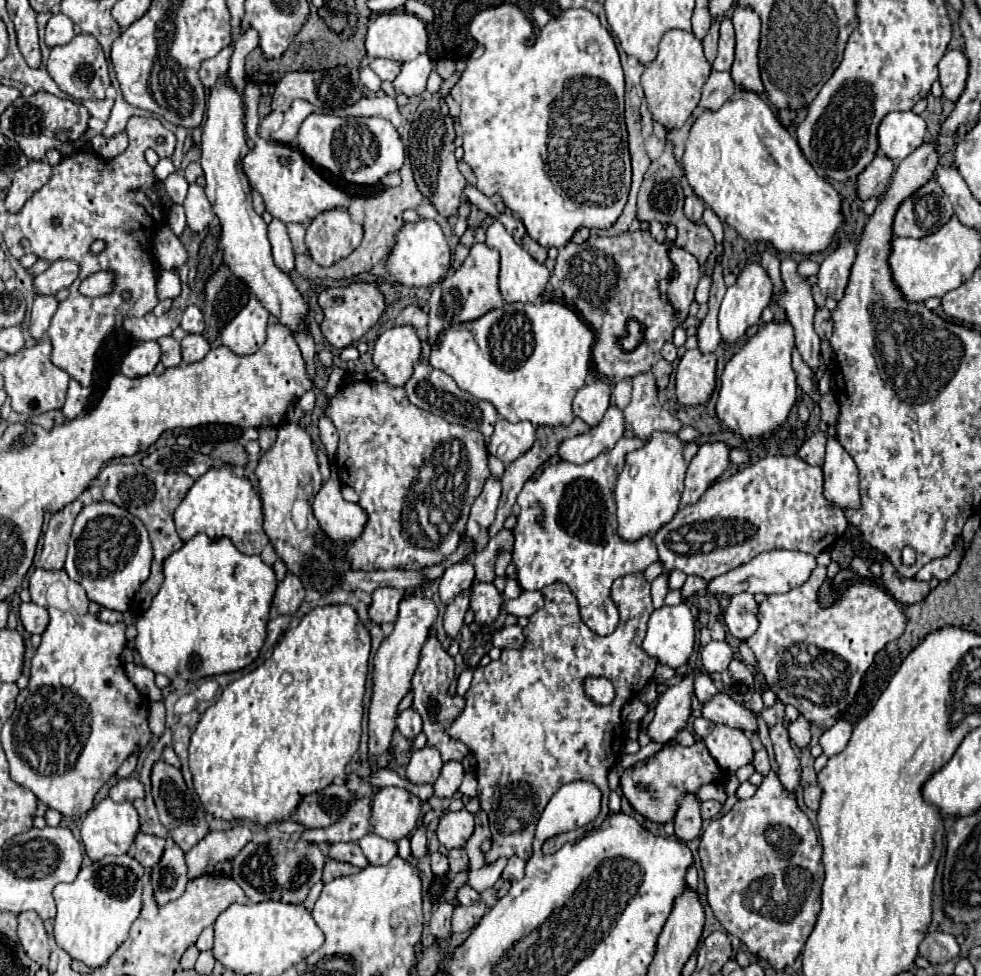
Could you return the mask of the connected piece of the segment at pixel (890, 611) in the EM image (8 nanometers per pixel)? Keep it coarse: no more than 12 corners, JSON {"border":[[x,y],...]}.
{"border":[[825,566],[747,640],[783,704],[829,730],[907,616],[881,586],[819,604]]}

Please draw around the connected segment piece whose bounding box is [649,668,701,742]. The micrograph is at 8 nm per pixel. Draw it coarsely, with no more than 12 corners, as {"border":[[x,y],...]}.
{"border":[[695,678],[663,692],[649,724],[655,742],[673,740],[691,716]]}

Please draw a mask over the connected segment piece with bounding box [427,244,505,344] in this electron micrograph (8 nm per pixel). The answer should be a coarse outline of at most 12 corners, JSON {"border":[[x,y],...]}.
{"border":[[473,244],[433,286],[429,344],[453,322],[501,308],[499,254]]}

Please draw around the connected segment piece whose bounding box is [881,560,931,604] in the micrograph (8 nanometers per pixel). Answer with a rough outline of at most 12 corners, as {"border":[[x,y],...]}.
{"border":[[885,560],[883,586],[901,604],[921,602],[929,582],[905,580]]}

